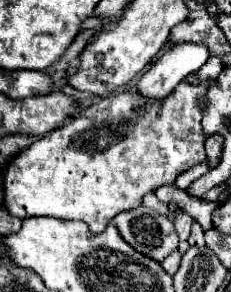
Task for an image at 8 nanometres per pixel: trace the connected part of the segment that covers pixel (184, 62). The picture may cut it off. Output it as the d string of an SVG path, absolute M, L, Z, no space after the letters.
M176 44L140 78L138 94L148 100L164 100L190 72L206 62L206 46Z

